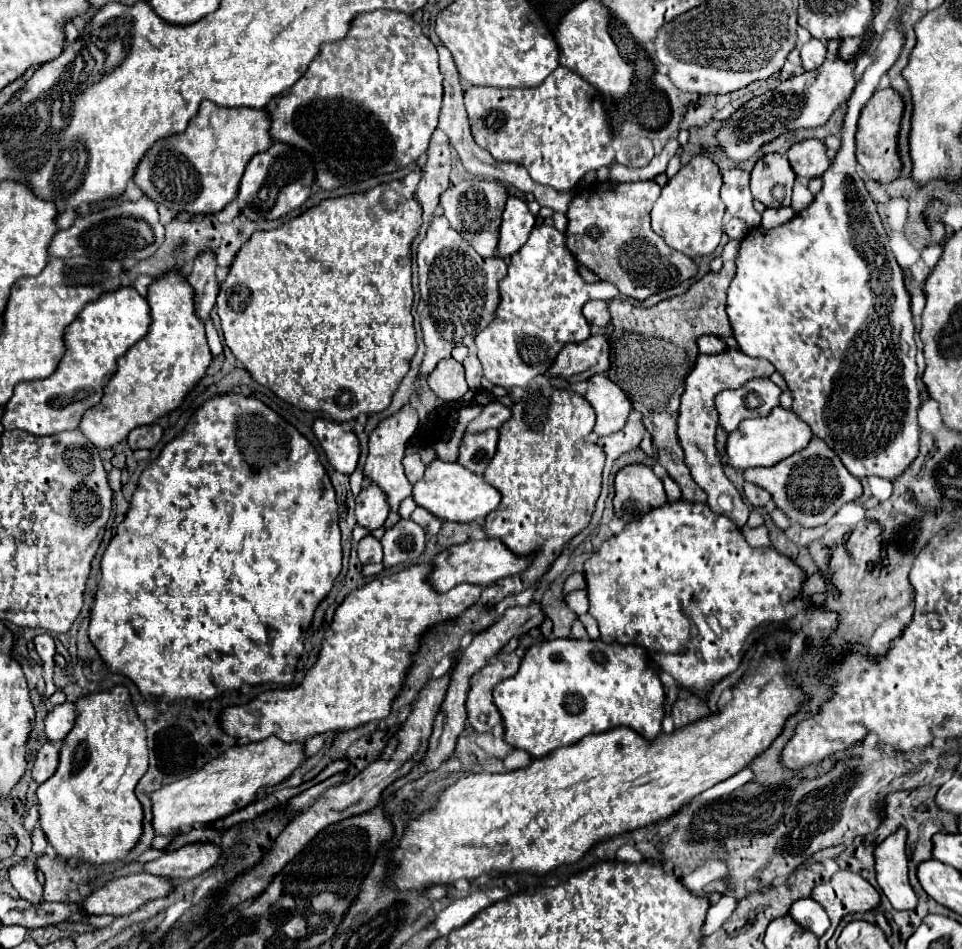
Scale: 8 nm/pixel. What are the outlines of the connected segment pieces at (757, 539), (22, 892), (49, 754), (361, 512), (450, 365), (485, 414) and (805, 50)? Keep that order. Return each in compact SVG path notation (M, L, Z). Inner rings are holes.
M744 525L742 527L742 533L744 533L748 545L752 545L752 547L770 547L768 529L764 525L762 527L754 527L754 529L748 527L748 525Z
M32 861L10 867L10 883L18 891L20 899L38 905L42 901L42 885L36 881L36 867Z
M46 741L40 751L36 753L36 763L32 769L32 779L36 783L44 783L46 779L50 779L54 775L54 771L58 769L58 759L60 759L60 747L52 741Z
M368 481L368 485L358 493L356 497L356 519L358 525L372 529L378 529L384 525L386 517L390 513L388 507L388 495L384 489L380 489L378 483Z
M454 359L440 361L428 375L428 385L442 401L460 401L462 395L468 391L462 363Z
M492 401L483 407L482 413L475 419L472 419L466 427L468 433L480 433L488 427L500 427L508 417L510 417L510 409L500 405L498 401Z
M810 39L806 45L800 47L802 65L806 71L818 69L826 59L826 45L820 39Z

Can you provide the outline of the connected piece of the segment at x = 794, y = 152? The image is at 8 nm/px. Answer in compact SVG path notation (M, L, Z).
M804 139L800 143L794 143L788 151L788 161L790 161L794 173L802 179L822 177L822 173L830 165L826 147L818 139Z

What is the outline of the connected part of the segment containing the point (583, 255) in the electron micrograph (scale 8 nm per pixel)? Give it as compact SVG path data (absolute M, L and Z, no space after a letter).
M598 181L582 187L582 191L578 191L570 201L566 213L566 247L572 251L576 261L636 301L644 301L658 291L680 285L682 281L692 279L698 271L694 259L674 251L652 231L650 211L658 195L660 187L656 181Z

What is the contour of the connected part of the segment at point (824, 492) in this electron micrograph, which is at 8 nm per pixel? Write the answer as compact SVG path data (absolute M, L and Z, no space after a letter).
M812 437L812 441L802 451L782 459L772 467L746 469L744 479L768 489L772 501L776 501L776 507L786 513L792 523L802 527L824 525L844 503L856 501L862 495L860 481L848 473L840 457L820 437Z

